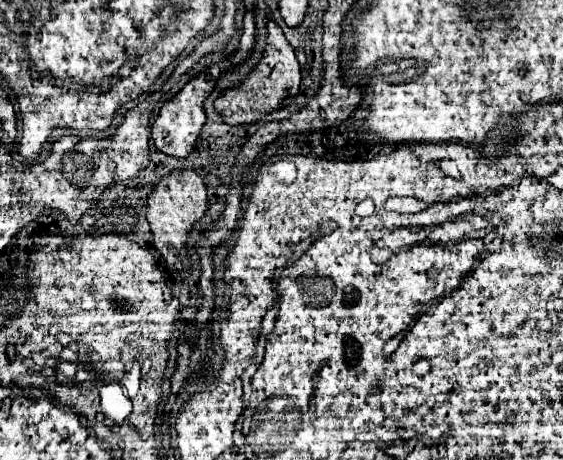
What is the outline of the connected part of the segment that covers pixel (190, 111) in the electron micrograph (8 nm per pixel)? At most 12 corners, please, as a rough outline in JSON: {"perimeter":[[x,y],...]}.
{"perimeter":[[201,73],[165,103],[153,141],[187,157],[205,125],[203,103],[215,83]]}

